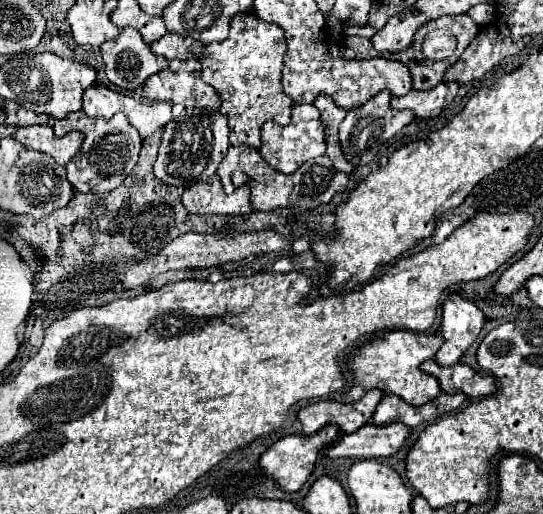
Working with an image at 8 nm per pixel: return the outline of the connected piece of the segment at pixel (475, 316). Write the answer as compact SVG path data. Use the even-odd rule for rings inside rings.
M451 294L443 304L441 332L445 344L435 354L435 362L439 362L441 366L457 364L467 348L477 340L485 322L485 314L473 302L469 302L461 294Z

